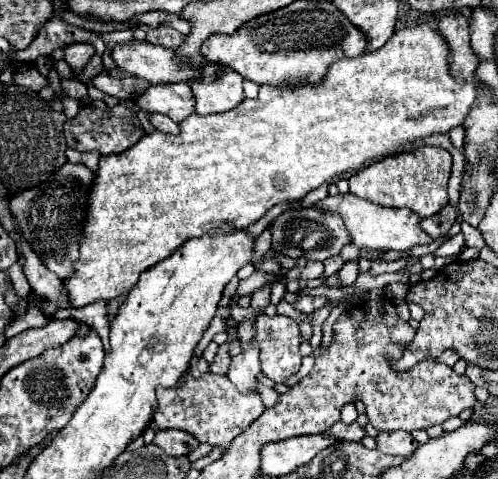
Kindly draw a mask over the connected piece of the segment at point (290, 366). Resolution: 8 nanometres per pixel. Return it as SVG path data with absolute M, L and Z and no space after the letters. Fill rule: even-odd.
M261 313L255 319L255 343L263 355L263 373L275 383L285 383L301 367L299 327L293 319Z

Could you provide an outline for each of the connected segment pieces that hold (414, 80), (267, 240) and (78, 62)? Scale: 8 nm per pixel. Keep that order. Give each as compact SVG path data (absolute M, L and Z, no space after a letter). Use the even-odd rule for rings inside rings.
M419 23L419 25L411 25L411 27L403 27L399 31L393 33L393 37L377 51L369 51L365 55L353 57L353 59L339 59L331 65L331 71L327 75L327 79L323 83L319 83L317 87L299 87L299 91L287 91L287 87L267 87L261 85L259 95L255 99L243 99L243 103L231 111L225 113L215 113L215 115L207 115L201 117L197 113L189 115L185 121L181 121L181 133L179 135L169 135L169 133L161 133L161 131L153 131L149 135L145 135L139 143L135 143L133 147L129 147L127 151L119 153L119 155L107 155L101 157L99 161L99 169L97 169L97 177L95 177L95 187L91 189L91 207L87 209L87 227L85 227L85 239L81 243L81 257L79 261L75 261L75 275L71 279L65 279L65 287L67 287L67 295L71 295L71 307L85 307L93 301L105 299L111 301L115 297L127 295L127 291L131 291L131 287L137 283L137 277L141 271L153 267L155 263L167 259L169 255L173 255L185 241L193 239L193 237L203 237L207 235L211 229L217 229L221 225L233 225L235 229L245 229L249 225L253 225L255 221L259 221L273 205L281 203L281 201L297 201L301 197L305 197L311 189L323 185L323 183L331 183L335 177L349 173L349 171L359 171L363 167L365 161L375 159L375 157L383 157L387 153L395 153L405 145L413 145L417 143L417 139L425 139L431 135L445 135L449 133L453 127L463 125L467 113L471 111L473 103L477 101L479 95L479 85L475 79L469 81L457 81L451 71L449 71L449 45L445 41L445 37L437 31L431 29L427 23Z
M269 226L262 232L262 234L256 239L253 258L251 263L256 266L260 263L263 255L271 248L271 232Z
M73 43L73 45L65 47L65 61L69 63L69 67L75 73L83 71L93 55L95 55L95 47L89 43Z

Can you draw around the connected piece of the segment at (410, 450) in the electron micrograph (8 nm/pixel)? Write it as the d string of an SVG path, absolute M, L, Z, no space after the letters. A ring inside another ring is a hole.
M381 431L377 435L377 449L389 455L411 457L419 443L407 431Z

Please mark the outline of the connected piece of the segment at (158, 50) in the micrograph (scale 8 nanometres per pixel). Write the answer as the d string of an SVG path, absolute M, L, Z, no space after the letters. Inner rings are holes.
M125 41L117 43L111 49L111 57L121 71L143 77L149 83L171 83L171 81L187 81L191 75L197 75L193 67L179 67L175 63L175 53L165 47L151 45L147 41Z

